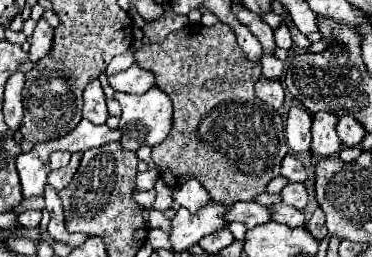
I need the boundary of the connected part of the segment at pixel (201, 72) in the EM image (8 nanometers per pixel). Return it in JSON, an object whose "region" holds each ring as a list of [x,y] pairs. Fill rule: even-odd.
{"region":[[[217,23],[213,27],[215,29],[205,25],[187,25],[173,31],[163,43],[145,45],[141,51],[137,51],[135,63],[155,73],[157,87],[171,97],[175,109],[171,135],[161,145],[155,145],[151,153],[163,181],[171,189],[177,189],[185,181],[197,179],[209,191],[215,203],[231,207],[237,201],[251,201],[255,195],[265,191],[267,181],[279,175],[281,161],[289,147],[281,115],[255,97],[253,85],[261,77],[261,67],[255,67],[255,63],[247,63],[247,59],[243,59],[235,33],[225,29],[225,23]]]}

